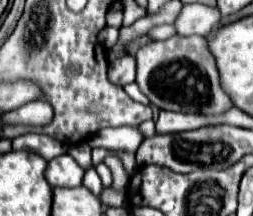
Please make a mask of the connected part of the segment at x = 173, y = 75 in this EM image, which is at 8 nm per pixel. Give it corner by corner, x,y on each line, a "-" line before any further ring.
173,36
163,42
151,42
137,52
135,60
141,92
161,110
219,116
235,106
221,86
215,56
203,36

